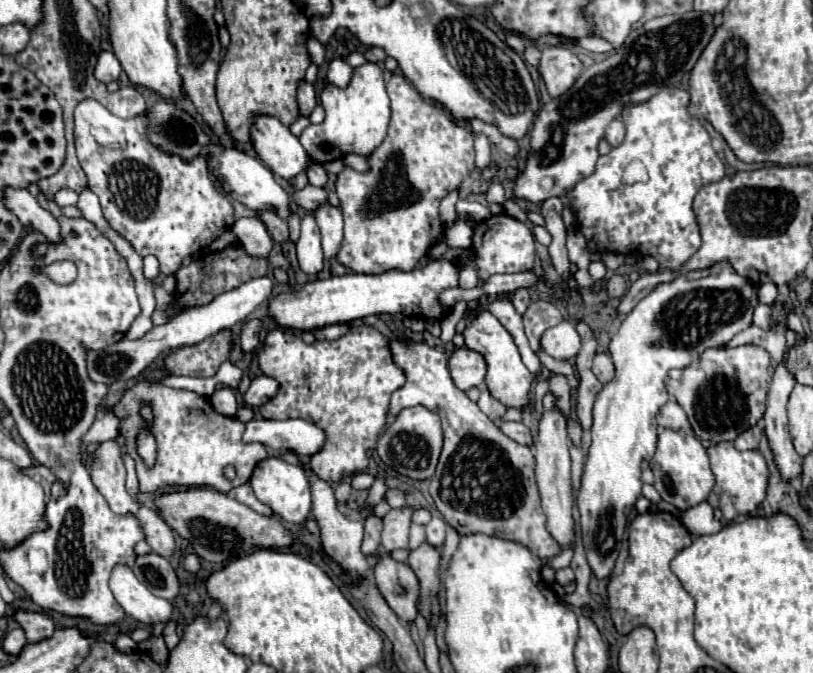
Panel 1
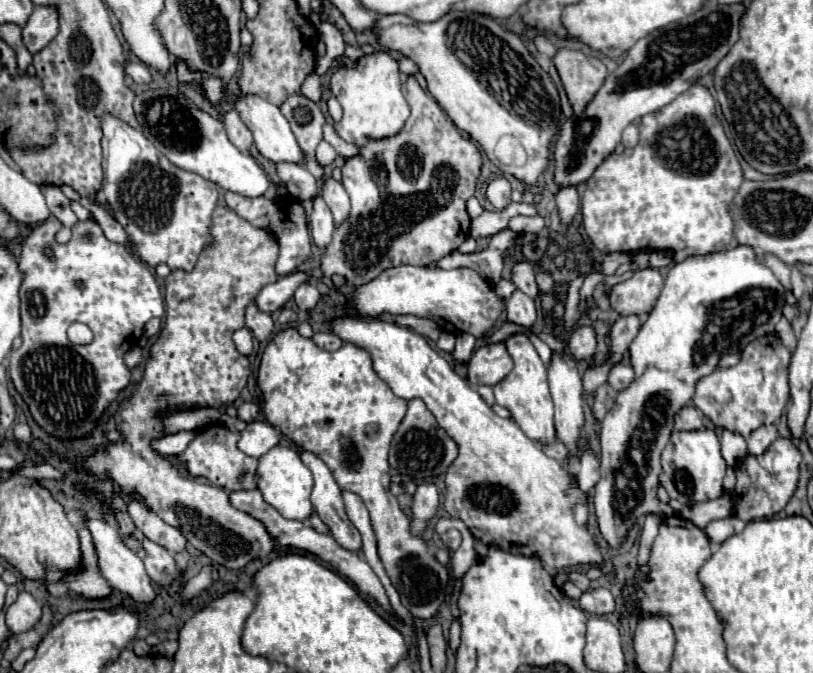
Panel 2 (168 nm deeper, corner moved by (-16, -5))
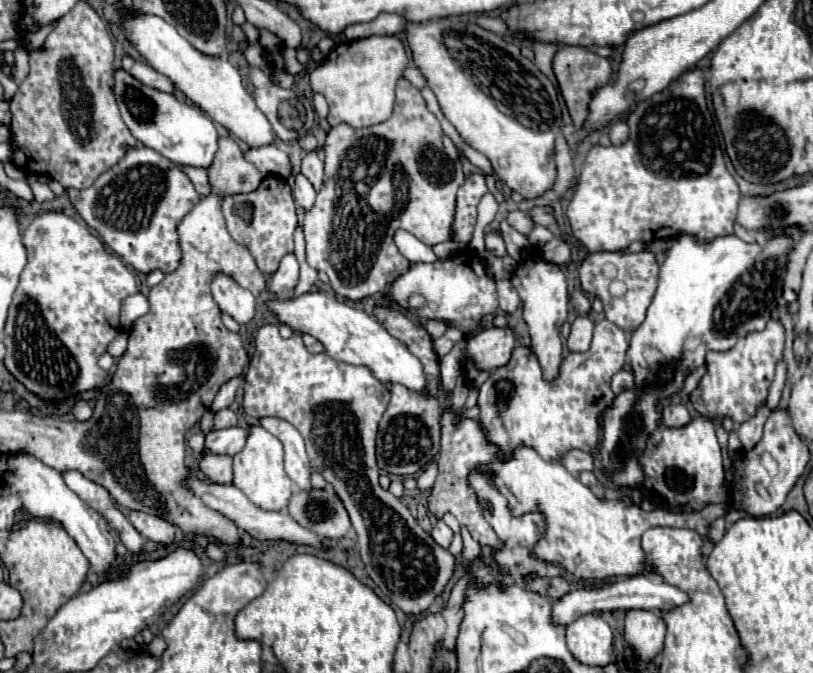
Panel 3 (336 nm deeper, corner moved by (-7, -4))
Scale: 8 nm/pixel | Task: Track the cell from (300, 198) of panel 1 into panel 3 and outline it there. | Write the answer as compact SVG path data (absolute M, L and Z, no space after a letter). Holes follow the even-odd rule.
M263 145L263 147L247 147L243 151L243 157L253 163L263 175L277 175L287 179L291 175L291 161L289 157L277 149L275 145Z

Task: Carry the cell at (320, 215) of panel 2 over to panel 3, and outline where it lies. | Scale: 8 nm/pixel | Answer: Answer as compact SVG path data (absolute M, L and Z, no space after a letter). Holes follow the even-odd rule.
M303 173L295 175L295 187L293 187L293 197L297 201L297 205L301 205L303 209L311 209L315 203L315 189L311 187L309 179Z

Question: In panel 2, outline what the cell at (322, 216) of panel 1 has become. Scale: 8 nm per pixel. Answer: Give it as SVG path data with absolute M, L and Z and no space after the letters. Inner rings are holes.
M326 178L324 186L322 186L322 198L328 204L328 208L332 210L334 224L336 226L344 224L344 220L348 220L348 212L350 212L350 198L348 198L344 186L340 182L336 182L334 178Z

